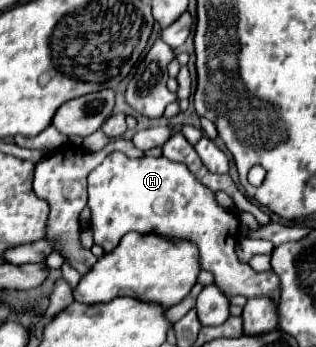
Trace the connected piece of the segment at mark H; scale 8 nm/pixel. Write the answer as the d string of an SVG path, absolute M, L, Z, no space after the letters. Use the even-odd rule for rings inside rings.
M111 153L105 161L89 173L89 209L94 243L105 251L117 247L121 237L129 231L155 233L169 239L183 239L197 247L199 267L215 275L215 285L227 295L267 297L279 303L281 283L273 271L253 271L241 263L235 247L239 241L241 223L229 209L217 205L209 187L195 179L183 165L167 157L141 157L129 159L123 153ZM237 233L237 235L235 235Z

